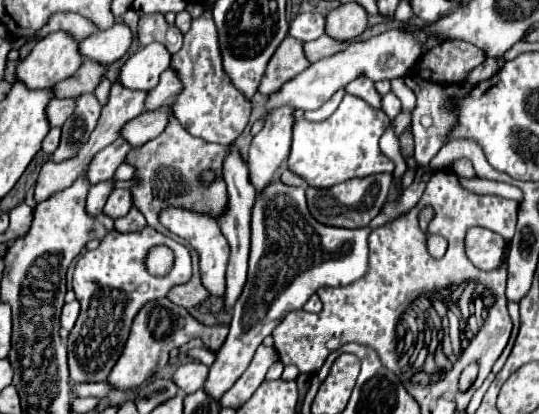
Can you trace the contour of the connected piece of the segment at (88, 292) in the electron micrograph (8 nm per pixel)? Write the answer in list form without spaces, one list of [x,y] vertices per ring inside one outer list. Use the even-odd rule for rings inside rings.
[[[145,226],[141,232],[135,234],[119,234],[111,230],[99,242],[95,250],[87,250],[79,256],[75,272],[73,272],[73,292],[81,304],[79,320],[67,338],[67,352],[69,352],[69,374],[73,382],[105,382],[111,368],[119,360],[129,328],[133,324],[135,314],[143,304],[167,296],[167,292],[177,286],[185,284],[191,278],[191,256],[189,250],[163,236],[161,232]],[[165,244],[175,254],[173,270],[163,276],[155,278],[145,270],[145,256],[151,246]]]

